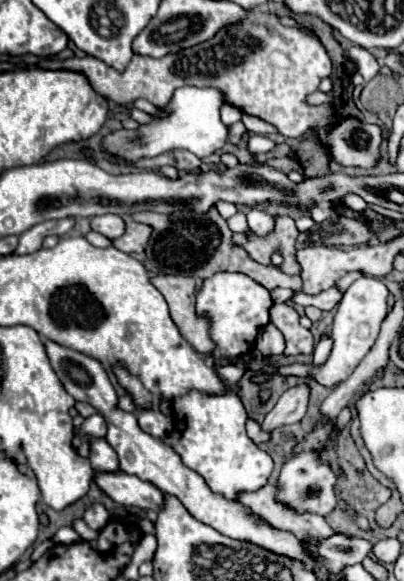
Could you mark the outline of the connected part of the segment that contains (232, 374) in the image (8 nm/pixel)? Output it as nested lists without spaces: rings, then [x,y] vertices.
[[[226,366],[226,368],[218,368],[216,372],[230,384],[230,388],[234,388],[232,392],[238,392],[238,382],[244,376],[246,368],[244,366],[242,368],[238,368],[238,366]]]

